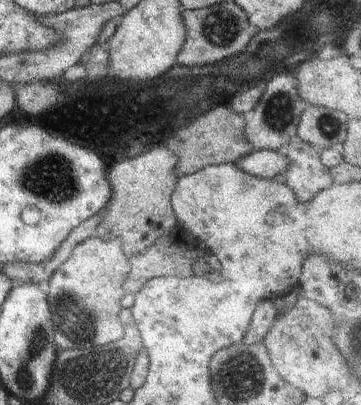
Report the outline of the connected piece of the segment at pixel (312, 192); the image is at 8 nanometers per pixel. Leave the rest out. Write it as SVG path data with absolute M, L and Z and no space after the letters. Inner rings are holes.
M297 134L278 152L290 160L284 175L301 204L317 196L323 188L335 184L329 176L330 169L322 163L319 149L303 142Z

